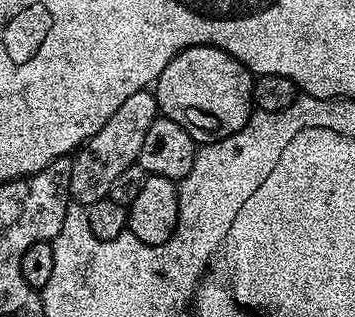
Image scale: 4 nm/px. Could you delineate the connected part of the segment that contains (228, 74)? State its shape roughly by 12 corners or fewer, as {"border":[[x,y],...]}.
{"border":[[201,44],[156,81],[158,111],[195,145],[236,134],[255,73]]}

